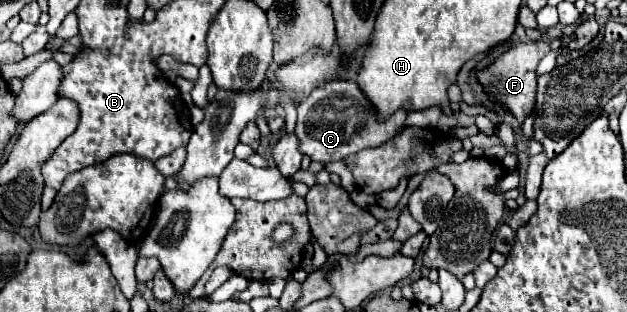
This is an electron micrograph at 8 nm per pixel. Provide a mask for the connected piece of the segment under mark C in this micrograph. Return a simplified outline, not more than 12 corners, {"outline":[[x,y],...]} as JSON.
{"outline":[[327,81],[297,107],[301,153],[329,163],[389,141],[355,81]]}

